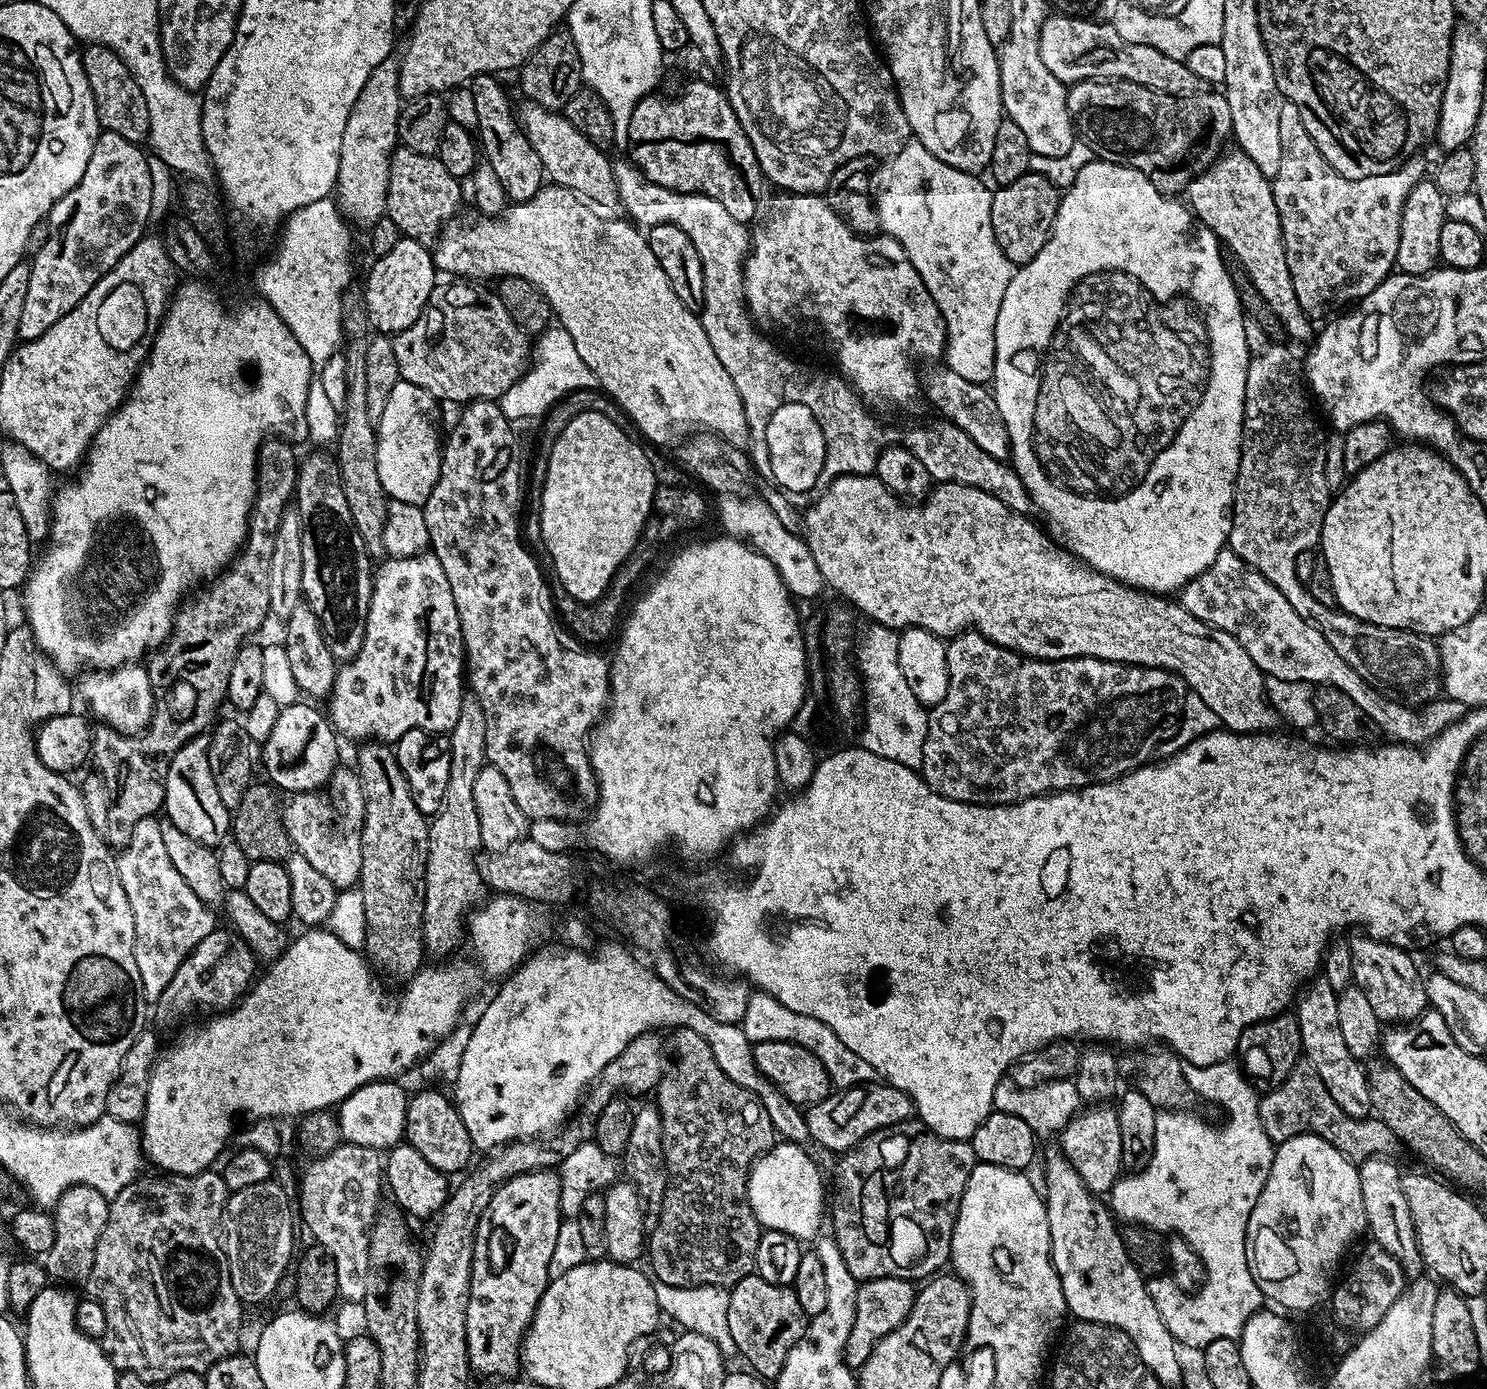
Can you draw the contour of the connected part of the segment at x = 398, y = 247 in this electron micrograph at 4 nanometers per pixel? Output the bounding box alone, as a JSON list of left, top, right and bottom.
[362,238,438,334]

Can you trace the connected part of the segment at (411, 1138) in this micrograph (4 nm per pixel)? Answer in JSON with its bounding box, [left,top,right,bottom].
[404,1088,474,1173]

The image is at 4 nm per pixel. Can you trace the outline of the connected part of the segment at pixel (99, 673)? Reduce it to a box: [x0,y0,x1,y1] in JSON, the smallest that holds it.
[78,663,154,734]

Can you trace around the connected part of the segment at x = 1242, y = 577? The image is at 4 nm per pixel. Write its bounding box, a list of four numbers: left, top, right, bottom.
[1178,550,1466,746]

